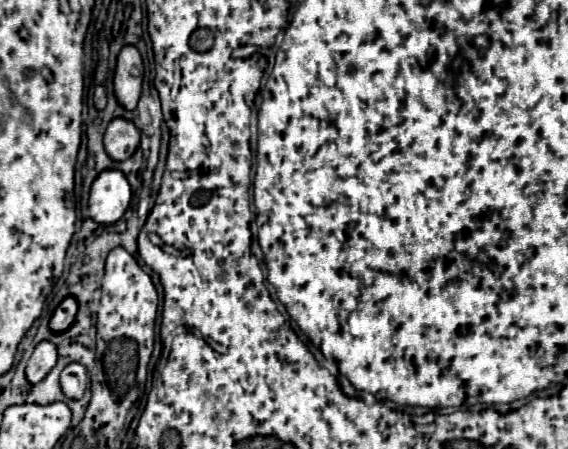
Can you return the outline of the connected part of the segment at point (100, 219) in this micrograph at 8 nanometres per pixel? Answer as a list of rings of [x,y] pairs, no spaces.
[[[104,170],[90,188],[90,218],[98,224],[114,224],[132,200],[132,188],[120,170]]]

